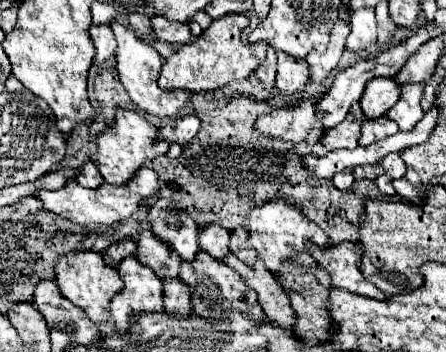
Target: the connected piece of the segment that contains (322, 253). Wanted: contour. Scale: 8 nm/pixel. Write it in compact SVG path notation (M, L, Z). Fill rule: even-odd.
M342 242L330 248L318 248L314 244L306 244L306 252L332 276L332 286L348 290L352 294L386 300L384 294L370 284L362 274L362 248L354 242Z

